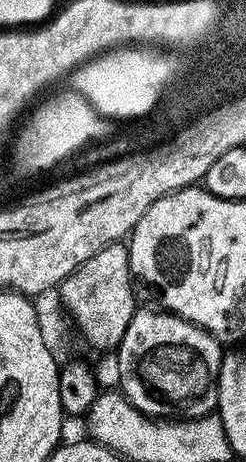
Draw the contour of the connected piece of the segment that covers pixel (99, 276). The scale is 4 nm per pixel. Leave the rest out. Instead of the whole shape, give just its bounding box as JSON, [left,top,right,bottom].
[59,242,136,350]

